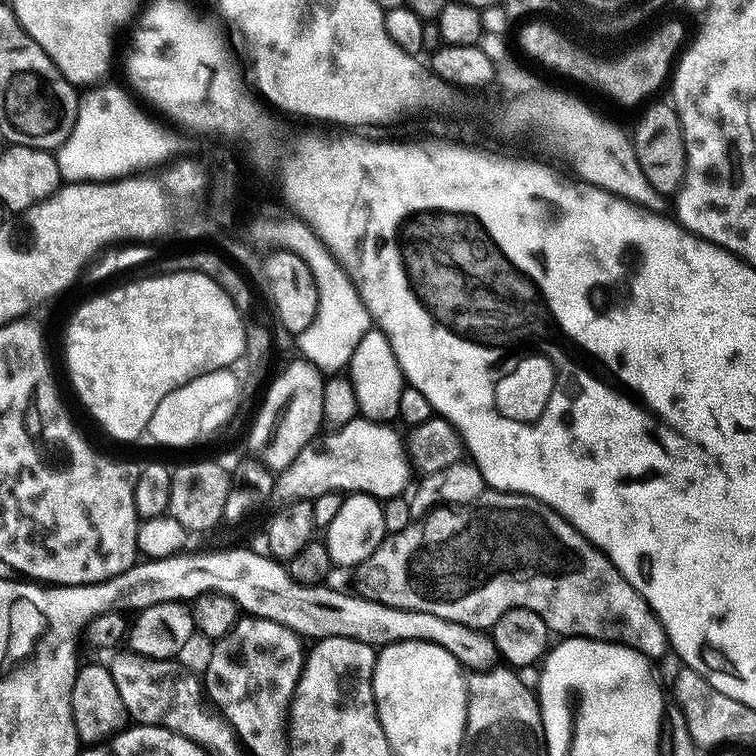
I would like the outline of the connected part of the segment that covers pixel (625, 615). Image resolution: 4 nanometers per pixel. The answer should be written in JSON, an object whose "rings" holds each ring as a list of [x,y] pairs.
{"rings":[[[486,490],[482,493],[481,496],[477,500],[470,500],[467,502],[457,503],[454,508],[449,512],[449,507],[446,506],[436,506],[436,507],[444,507],[444,508],[436,508],[432,513],[429,514],[425,520],[420,520],[420,518],[413,519],[412,523],[406,526],[406,530],[398,530],[397,532],[393,532],[391,534],[385,535],[383,542],[378,546],[378,550],[374,550],[374,554],[370,554],[370,558],[366,558],[364,563],[356,565],[354,569],[354,588],[359,595],[364,596],[367,600],[377,600],[378,602],[382,602],[386,606],[394,606],[395,608],[401,608],[402,610],[426,610],[426,614],[438,614],[438,618],[442,618],[449,625],[459,626],[462,628],[478,628],[481,630],[490,630],[494,626],[494,622],[498,622],[498,618],[502,618],[502,614],[506,614],[506,610],[514,610],[515,608],[525,608],[526,610],[534,610],[534,614],[538,614],[538,618],[542,618],[542,622],[546,622],[546,626],[548,627],[549,633],[555,634],[557,632],[557,637],[567,638],[569,636],[581,636],[582,638],[586,638],[587,640],[605,640],[606,642],[610,642],[611,644],[625,644],[627,648],[633,648],[634,650],[638,650],[643,656],[649,658],[657,658],[656,656],[660,656],[665,651],[666,653],[669,651],[670,645],[668,642],[668,635],[666,634],[666,630],[662,626],[662,622],[658,622],[658,618],[654,614],[654,610],[651,606],[646,602],[646,598],[642,598],[642,594],[638,594],[638,590],[634,590],[634,586],[630,586],[630,582],[626,582],[626,578],[617,568],[614,566],[614,562],[610,562],[610,558],[607,554],[604,553],[600,548],[596,548],[593,546],[590,541],[583,536],[580,531],[571,524],[569,520],[566,518],[562,518],[556,513],[553,508],[550,506],[546,506],[541,502],[541,500],[535,500],[532,496],[526,496],[522,492],[497,492],[495,490]]]}

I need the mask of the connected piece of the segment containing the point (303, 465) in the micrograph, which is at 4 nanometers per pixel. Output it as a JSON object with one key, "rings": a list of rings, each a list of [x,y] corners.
{"rings":[[[357,418],[351,420],[346,426],[337,428],[335,430],[329,431],[327,433],[329,436],[324,440],[323,438],[316,438],[312,441],[311,445],[308,445],[301,453],[298,454],[296,458],[288,466],[278,472],[276,476],[276,486],[274,489],[275,499],[280,499],[284,501],[280,502],[295,502],[298,500],[317,500],[322,494],[330,494],[331,492],[339,492],[342,494],[351,494],[353,492],[364,492],[368,496],[375,496],[377,500],[383,502],[388,500],[392,496],[399,496],[405,490],[404,487],[408,484],[408,472],[410,473],[410,465],[408,463],[408,454],[406,451],[405,441],[402,439],[402,436],[399,436],[398,433],[392,429],[392,426],[388,424],[377,424],[374,420],[366,420],[363,418]]]}

